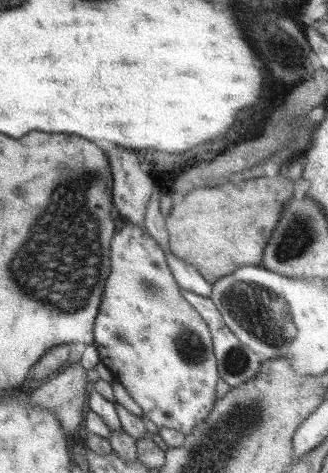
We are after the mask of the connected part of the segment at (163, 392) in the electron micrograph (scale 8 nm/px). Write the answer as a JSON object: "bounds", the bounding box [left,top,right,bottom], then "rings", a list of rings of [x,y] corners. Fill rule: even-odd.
{"bounds":[93,224,220,432],"rings":[[[136,224],[123,225],[113,236],[110,249],[111,275],[106,279],[93,336],[100,362],[142,408],[143,417],[156,426],[192,432],[216,407],[216,384],[220,380],[212,336],[201,313],[182,295],[166,259],[166,252],[153,236]]]}

